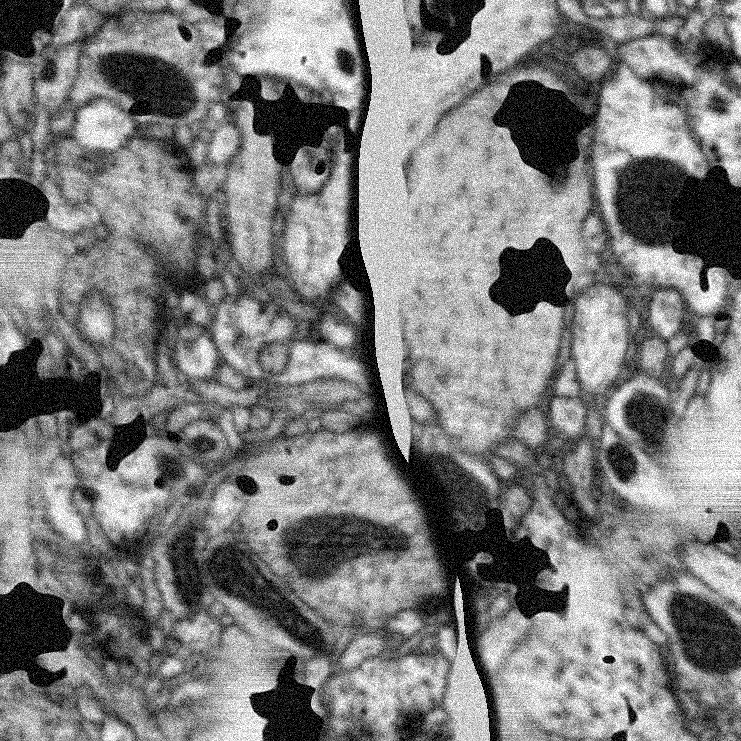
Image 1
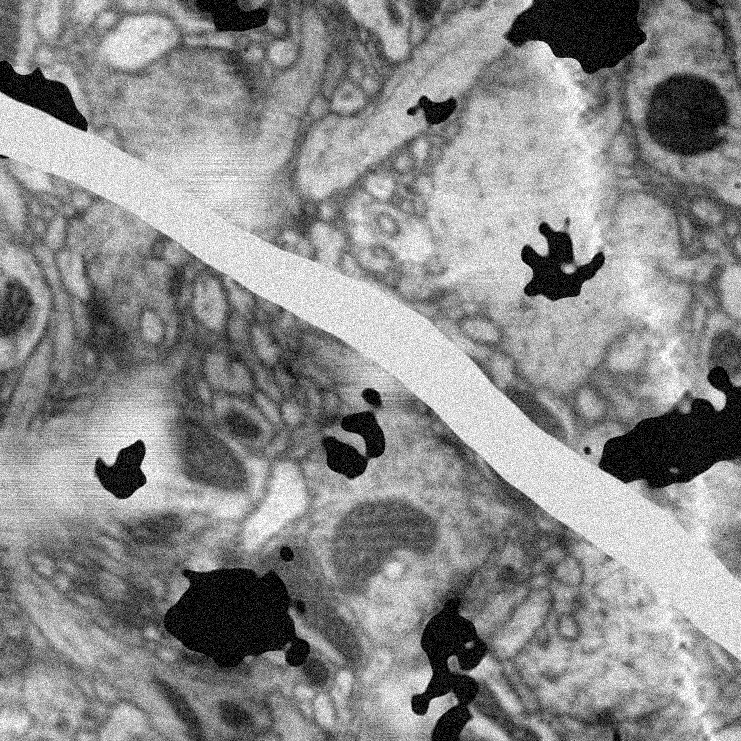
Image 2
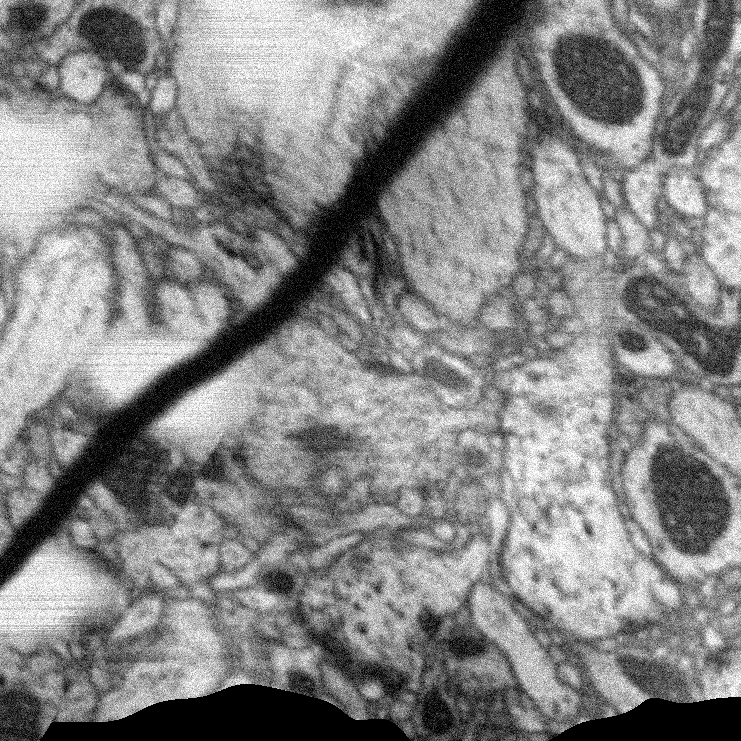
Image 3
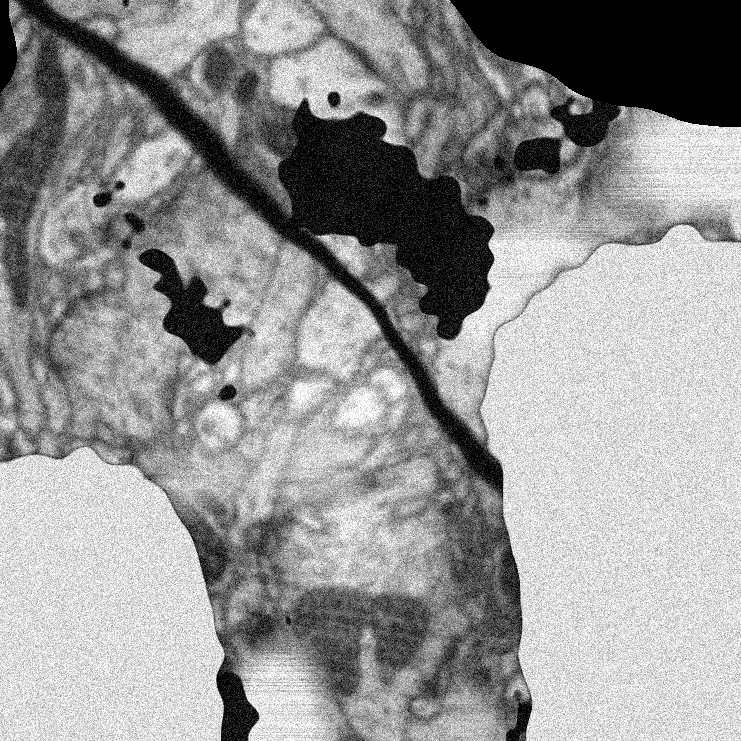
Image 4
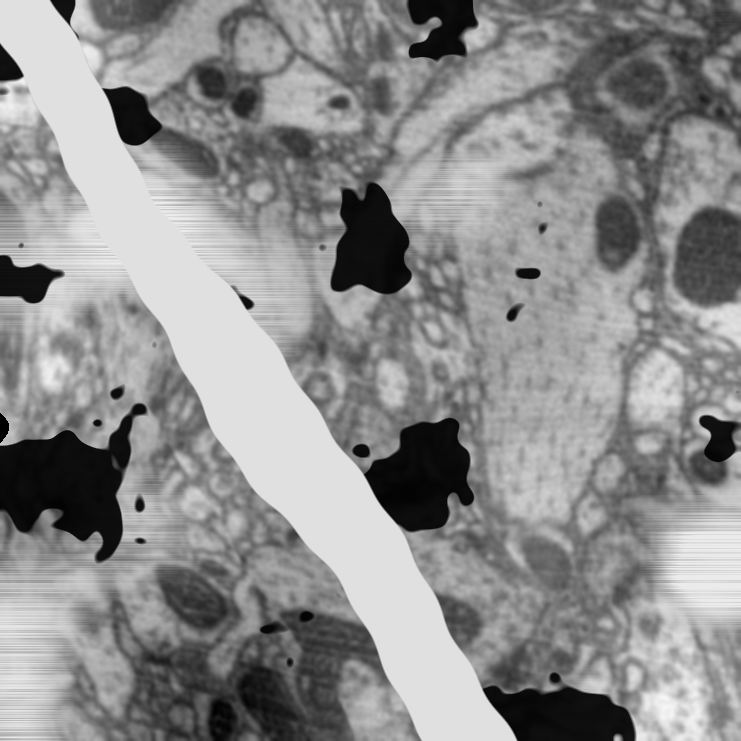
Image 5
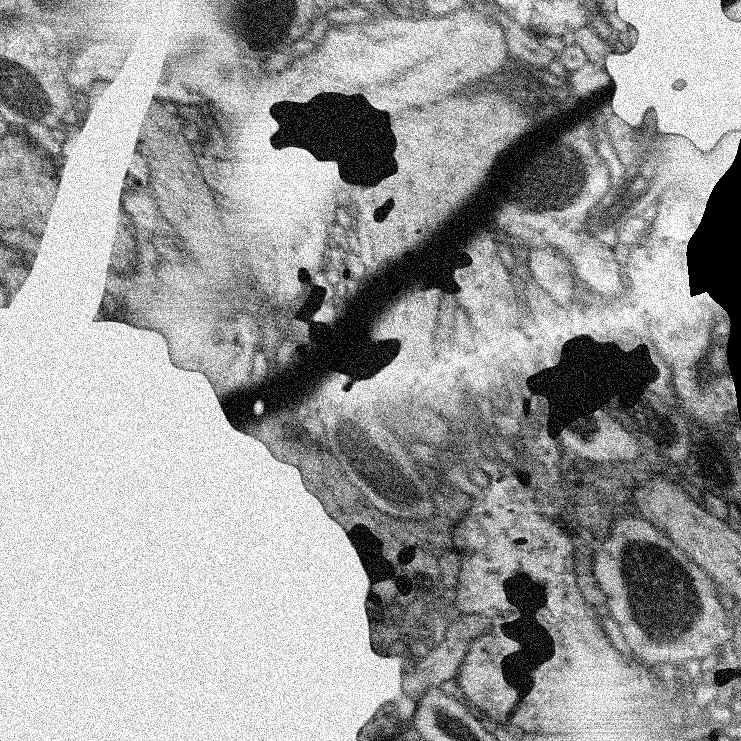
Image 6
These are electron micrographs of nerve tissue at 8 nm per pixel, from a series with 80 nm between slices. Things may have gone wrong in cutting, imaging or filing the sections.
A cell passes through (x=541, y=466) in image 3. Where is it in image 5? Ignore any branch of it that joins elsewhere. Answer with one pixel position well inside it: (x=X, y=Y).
(x=674, y=740)

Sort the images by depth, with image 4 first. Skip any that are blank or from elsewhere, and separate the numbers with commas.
4, 5, 2, 1, 6, 3

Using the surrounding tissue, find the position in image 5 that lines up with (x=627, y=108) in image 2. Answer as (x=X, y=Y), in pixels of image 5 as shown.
(x=655, y=248)

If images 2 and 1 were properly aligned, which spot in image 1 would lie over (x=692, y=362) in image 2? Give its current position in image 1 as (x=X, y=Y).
(x=601, y=466)

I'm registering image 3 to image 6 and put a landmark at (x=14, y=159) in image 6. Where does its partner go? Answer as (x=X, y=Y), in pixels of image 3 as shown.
(x=111, y=115)

